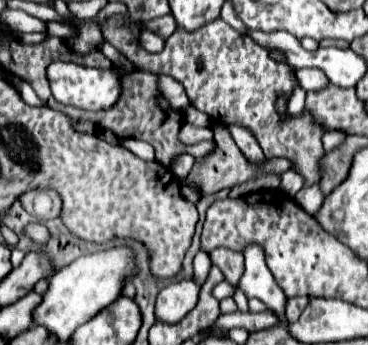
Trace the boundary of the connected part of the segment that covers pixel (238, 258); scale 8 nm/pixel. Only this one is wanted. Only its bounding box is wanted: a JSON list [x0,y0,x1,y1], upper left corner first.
[210,248,244,286]

